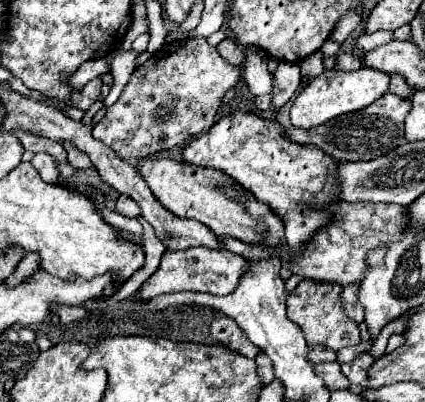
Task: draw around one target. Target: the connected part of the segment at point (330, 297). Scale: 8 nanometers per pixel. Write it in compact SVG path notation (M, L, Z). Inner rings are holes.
M303 279L295 287L295 291L291 291L291 295L287 297L287 313L289 313L291 321L297 323L299 329L303 331L309 347L323 345L327 349L339 351L341 347L359 345L359 341L361 341L359 339L359 325L343 313L343 307L339 301L341 289L343 287L339 283L323 283L323 281Z

